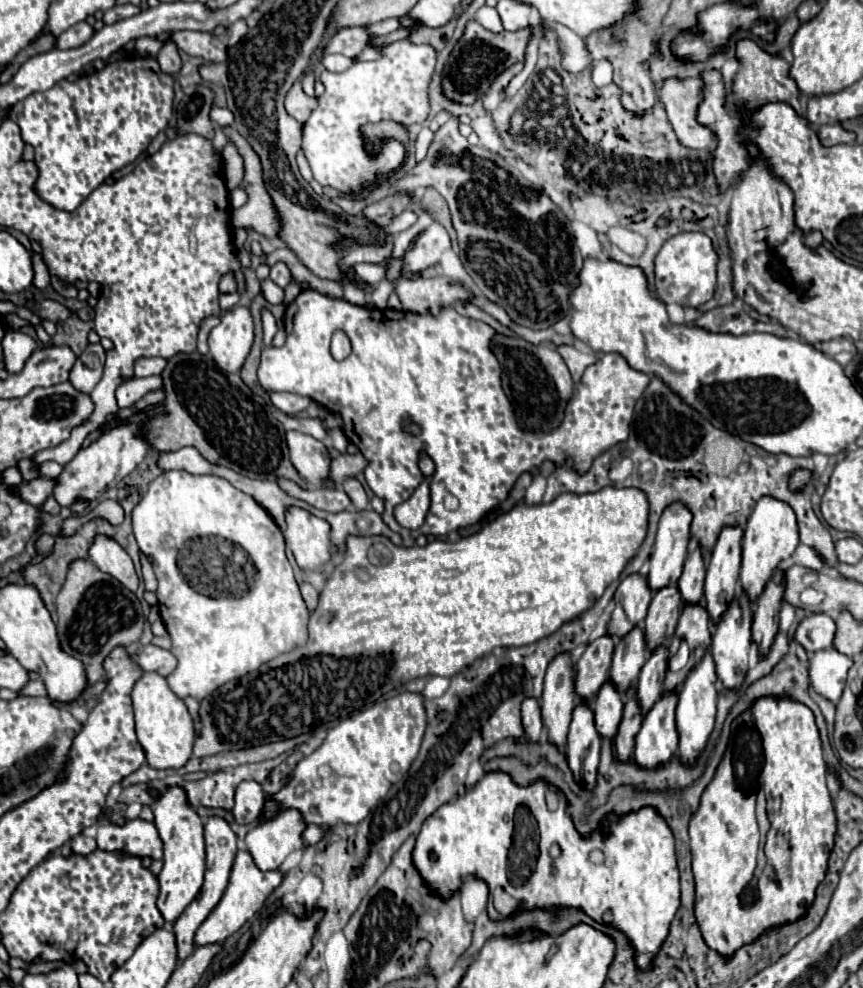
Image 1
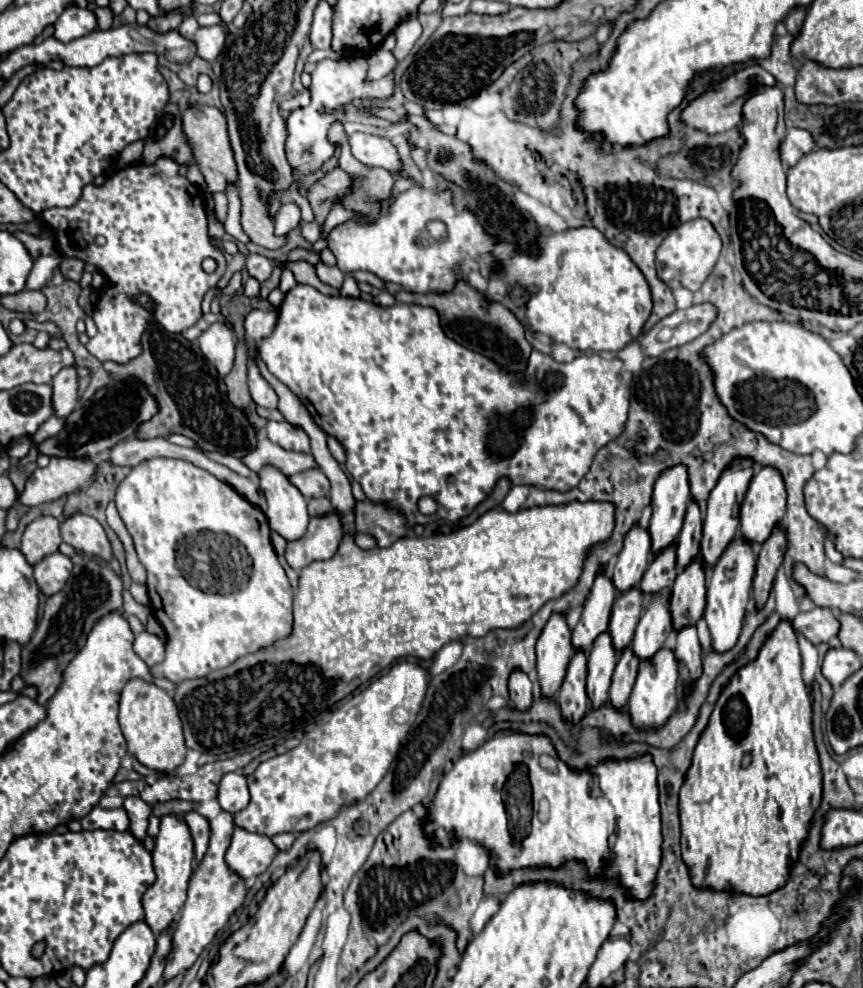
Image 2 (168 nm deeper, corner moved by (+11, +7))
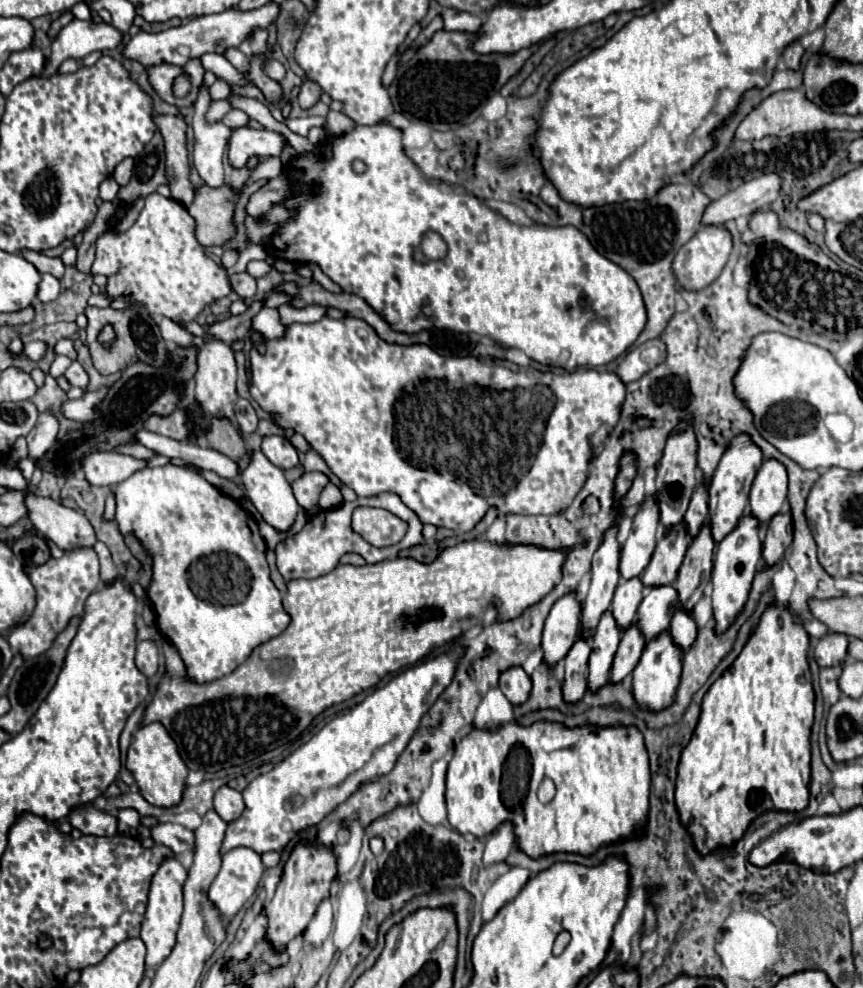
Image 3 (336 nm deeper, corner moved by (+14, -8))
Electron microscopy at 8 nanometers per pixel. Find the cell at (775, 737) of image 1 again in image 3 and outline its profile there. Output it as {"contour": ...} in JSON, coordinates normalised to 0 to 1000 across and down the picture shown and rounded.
{"contour":[[[892,614],[851,673],[820,697],[811,732],[790,760],[783,790],[783,817],[811,865],[848,859],[869,833],[888,821],[932,821],[939,811],[939,738],[943,732],[943,699],[934,669],[936,641],[906,614]]]}

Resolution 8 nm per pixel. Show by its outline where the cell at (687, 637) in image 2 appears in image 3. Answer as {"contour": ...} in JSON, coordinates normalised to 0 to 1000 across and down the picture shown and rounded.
{"contour":[[[783,618],[776,631],[776,645],[779,649],[790,657],[800,657],[802,651],[806,649],[806,631],[804,624],[797,622],[795,618]]]}

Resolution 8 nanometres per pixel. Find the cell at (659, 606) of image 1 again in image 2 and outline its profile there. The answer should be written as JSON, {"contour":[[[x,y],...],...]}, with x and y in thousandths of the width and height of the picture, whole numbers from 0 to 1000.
{"contour":[[[782,551],[768,555],[768,559],[759,559],[757,567],[752,569],[752,575],[747,577],[740,595],[750,601],[757,599],[773,599],[784,583],[784,571],[782,571]]]}

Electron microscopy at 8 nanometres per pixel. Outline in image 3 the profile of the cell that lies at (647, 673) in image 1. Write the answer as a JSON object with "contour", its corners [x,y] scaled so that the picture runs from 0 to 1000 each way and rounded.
{"contour":[[[756,594],[746,600],[746,606],[739,614],[737,635],[742,635],[749,651],[774,639],[783,612],[786,602],[781,594]]]}

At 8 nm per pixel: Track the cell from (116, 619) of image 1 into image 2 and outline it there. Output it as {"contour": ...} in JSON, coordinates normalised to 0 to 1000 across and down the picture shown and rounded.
{"contour":[[[75,549],[68,553],[68,559],[82,563],[87,569],[82,585],[68,601],[54,605],[50,626],[48,626],[41,642],[36,644],[36,650],[31,650],[27,654],[27,660],[24,660],[22,684],[27,686],[27,690],[31,694],[43,696],[45,702],[41,709],[43,709],[43,713],[50,713],[50,715],[57,711],[57,706],[68,696],[71,682],[78,676],[78,672],[96,656],[108,630],[129,617],[138,617],[143,611],[143,607],[140,607],[140,597],[143,597],[140,585],[133,583],[126,573],[117,573],[112,569],[103,569],[94,563],[87,563],[87,555],[82,555]]]}

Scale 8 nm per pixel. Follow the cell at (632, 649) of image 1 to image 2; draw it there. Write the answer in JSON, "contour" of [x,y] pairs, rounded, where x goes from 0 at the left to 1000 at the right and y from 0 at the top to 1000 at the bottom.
{"contour":[[[740,593],[727,599],[715,599],[706,630],[706,640],[710,646],[710,654],[715,658],[722,658],[731,652],[745,613],[747,613],[747,601],[740,597]]]}

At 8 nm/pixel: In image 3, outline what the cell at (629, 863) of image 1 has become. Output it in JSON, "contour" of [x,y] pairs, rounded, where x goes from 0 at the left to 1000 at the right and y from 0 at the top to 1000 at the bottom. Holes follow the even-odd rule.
{"contour":[[[591,732],[591,734],[584,734],[575,740],[545,740],[531,754],[528,754],[528,760],[526,760],[526,766],[519,774],[519,786],[517,786],[517,819],[519,819],[519,831],[521,835],[540,845],[540,843],[547,843],[549,847],[563,847],[568,843],[572,843],[584,831],[591,831],[596,835],[596,845],[598,845],[598,853],[600,853],[600,859],[605,863],[610,863],[612,867],[616,869],[626,869],[626,867],[633,867],[633,865],[640,865],[640,863],[670,863],[670,865],[688,865],[695,857],[700,855],[707,855],[707,853],[714,853],[714,851],[721,851],[721,849],[732,849],[739,845],[739,841],[746,841],[751,837],[751,821],[753,821],[753,813],[751,813],[751,807],[753,807],[753,774],[751,774],[751,762],[749,762],[749,756],[746,756],[746,748],[744,748],[744,742],[737,738],[737,736],[730,736],[730,738],[686,738],[686,736],[667,736],[667,738],[656,738],[647,732],[619,732],[616,736],[603,736],[598,732]],[[635,786],[642,790],[644,795],[644,807],[642,811],[637,811],[635,815],[628,815],[623,813],[623,807],[621,807],[621,801],[623,801],[623,795],[628,793],[628,788]]]}

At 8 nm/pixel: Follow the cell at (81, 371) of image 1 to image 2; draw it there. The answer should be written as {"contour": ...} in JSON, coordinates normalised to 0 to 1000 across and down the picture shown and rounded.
{"contour":[[[85,370],[80,372],[73,372],[64,385],[59,387],[59,395],[61,395],[61,401],[59,401],[59,409],[64,413],[64,421],[66,423],[75,423],[80,421],[87,411],[89,411],[89,377]]]}

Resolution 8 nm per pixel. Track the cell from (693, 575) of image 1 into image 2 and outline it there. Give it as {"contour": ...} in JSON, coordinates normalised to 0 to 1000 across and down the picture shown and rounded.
{"contour":[[[801,508],[796,512],[794,528],[789,534],[789,540],[784,545],[784,575],[794,575],[803,565],[810,563],[810,549],[812,549],[812,514],[808,508]]]}

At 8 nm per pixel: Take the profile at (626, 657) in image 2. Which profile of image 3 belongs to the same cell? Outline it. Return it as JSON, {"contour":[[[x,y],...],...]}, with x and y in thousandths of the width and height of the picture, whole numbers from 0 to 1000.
{"contour":[[[732,633],[728,639],[721,641],[718,655],[714,659],[714,667],[709,673],[709,691],[718,691],[725,683],[730,683],[742,669],[742,663],[746,659],[746,645],[742,643],[739,635]]]}

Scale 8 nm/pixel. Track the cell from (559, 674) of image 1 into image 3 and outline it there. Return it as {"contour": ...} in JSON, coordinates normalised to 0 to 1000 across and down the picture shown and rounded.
{"contour":[[[658,600],[649,608],[644,608],[630,633],[628,661],[630,671],[635,675],[642,675],[658,663],[663,651],[670,647],[670,635],[672,635],[672,612],[667,610],[667,602]]]}

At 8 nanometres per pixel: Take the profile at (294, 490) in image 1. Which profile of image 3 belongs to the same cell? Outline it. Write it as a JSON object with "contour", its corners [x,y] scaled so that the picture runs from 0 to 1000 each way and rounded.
{"contour":[[[368,477],[352,479],[350,483],[345,483],[338,489],[338,497],[341,497],[341,503],[343,503],[345,511],[350,515],[366,513],[368,511],[368,503],[371,503],[373,495],[378,493],[378,489],[380,489],[380,483],[375,479],[368,479]]]}

